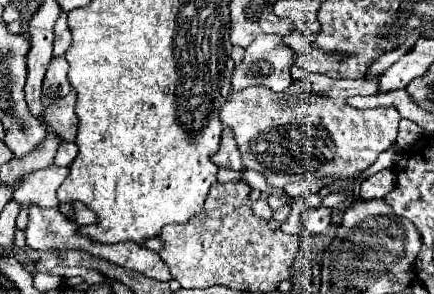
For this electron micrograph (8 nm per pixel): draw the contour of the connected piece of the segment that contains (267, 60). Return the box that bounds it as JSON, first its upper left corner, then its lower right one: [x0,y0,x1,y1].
[233,34,293,92]

